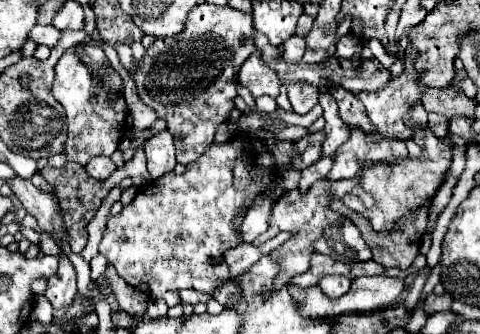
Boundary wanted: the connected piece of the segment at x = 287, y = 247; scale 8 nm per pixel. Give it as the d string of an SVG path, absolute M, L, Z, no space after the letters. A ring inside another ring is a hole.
M351 178L351 180L339 180L339 182L329 182L329 180L317 180L305 194L301 194L299 190L291 190L291 192L285 192L271 208L271 220L269 220L269 228L265 234L257 236L253 244L261 244L261 242L267 242L271 238L275 238L279 232L291 232L293 238L287 240L285 244L281 244L273 256L277 256L277 264L279 264L279 274L275 278L275 286L277 288L283 288L293 276L297 274L303 274L305 270L309 270L309 258L313 254L313 240L317 240L323 230L327 226L331 226L333 222L341 222L345 218L341 218L339 214L333 214L333 210L329 210L329 202L333 200L341 200L345 194L357 194L359 198L363 198L365 206L371 206L373 204L373 198L369 198L369 194L365 194L359 186L357 186L357 178ZM333 188L333 196L327 194L327 190Z

